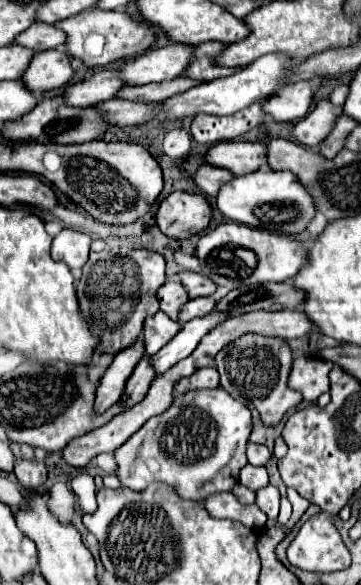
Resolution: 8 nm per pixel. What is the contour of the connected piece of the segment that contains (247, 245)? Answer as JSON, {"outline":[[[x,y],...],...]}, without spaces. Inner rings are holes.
{"outline":[[[221,223],[207,235],[203,235],[197,241],[195,255],[201,265],[201,273],[207,275],[215,285],[227,287],[227,289],[239,289],[255,283],[283,283],[291,279],[299,269],[307,263],[307,247],[303,247],[301,241],[287,237],[287,235],[277,235],[277,233],[267,233],[263,229],[253,229],[241,223]],[[243,251],[253,251],[255,255],[255,267],[249,267],[239,255]]]}

